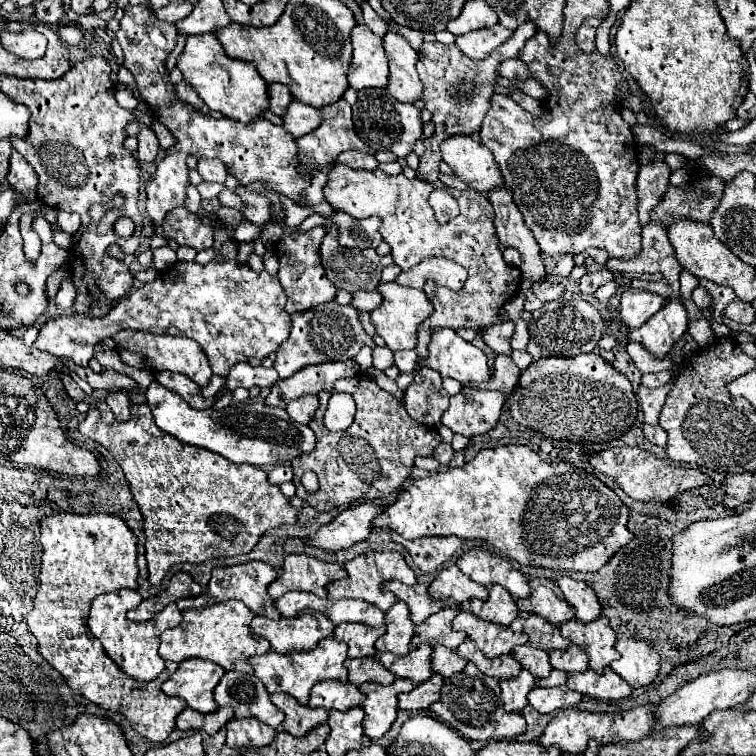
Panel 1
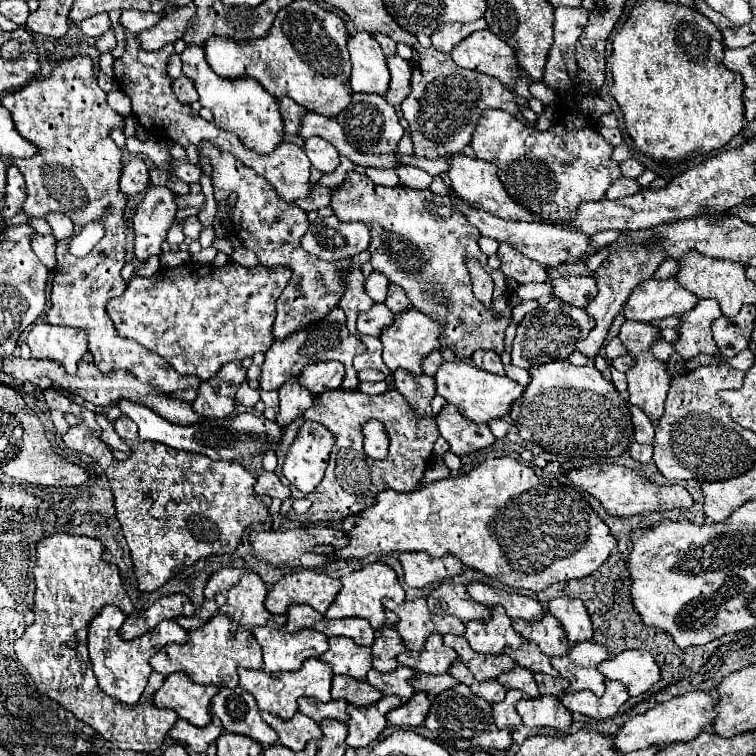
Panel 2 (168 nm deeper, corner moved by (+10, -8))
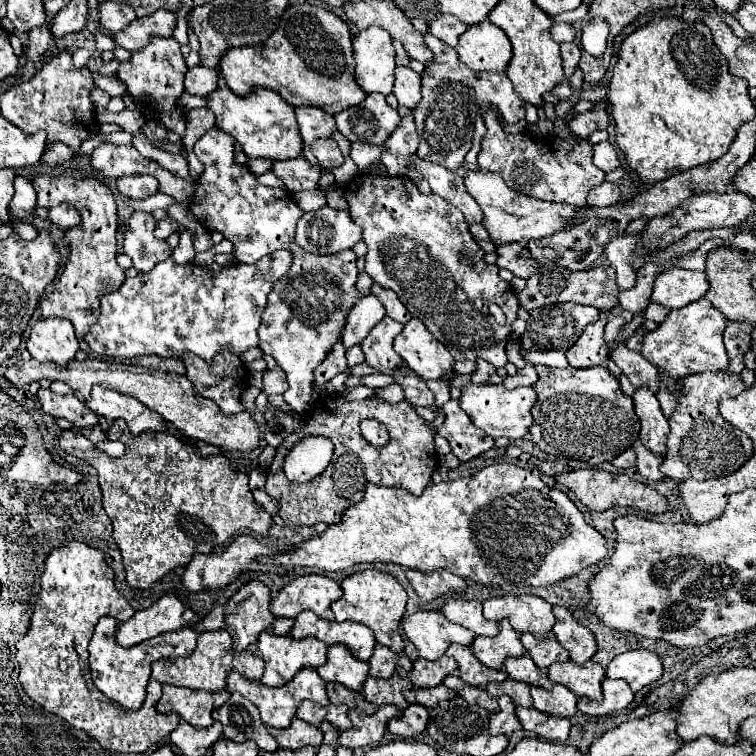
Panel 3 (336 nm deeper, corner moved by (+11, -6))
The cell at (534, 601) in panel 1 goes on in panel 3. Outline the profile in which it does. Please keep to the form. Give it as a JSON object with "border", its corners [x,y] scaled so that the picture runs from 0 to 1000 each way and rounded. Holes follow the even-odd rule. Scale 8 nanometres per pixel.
{"border":[[[690,839],[688,841],[693,857],[704,868],[712,884],[722,886],[733,876],[749,876],[751,873],[751,860],[735,849],[735,844],[728,839],[725,844],[709,844],[706,839]]]}

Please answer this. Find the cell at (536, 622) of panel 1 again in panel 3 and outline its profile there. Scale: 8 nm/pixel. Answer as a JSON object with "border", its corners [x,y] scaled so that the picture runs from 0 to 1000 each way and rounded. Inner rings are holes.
{"border":[[[690,865],[688,870],[672,870],[672,876],[667,876],[667,884],[672,889],[672,897],[677,899],[688,899],[696,905],[709,905],[717,907],[722,913],[730,913],[730,902],[725,897],[725,892],[720,886],[714,886],[704,870],[698,870],[698,865]]]}

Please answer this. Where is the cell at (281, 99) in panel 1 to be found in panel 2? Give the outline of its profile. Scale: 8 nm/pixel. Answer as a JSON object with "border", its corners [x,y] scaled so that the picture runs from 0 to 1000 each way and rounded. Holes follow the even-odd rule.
{"border":[[[369,130],[369,140],[372,140],[372,151],[374,151],[374,164],[377,164],[377,175],[380,177],[396,177],[398,172],[398,156],[409,148],[401,140],[396,140],[393,135],[388,135],[385,130]]]}

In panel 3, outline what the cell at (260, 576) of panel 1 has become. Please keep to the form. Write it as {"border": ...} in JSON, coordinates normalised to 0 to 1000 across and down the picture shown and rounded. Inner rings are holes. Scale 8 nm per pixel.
{"border":[[[331,767],[331,770],[320,772],[317,780],[315,780],[302,796],[288,799],[288,802],[280,802],[280,807],[278,807],[265,823],[259,823],[259,828],[251,828],[251,831],[259,833],[259,836],[294,831],[294,833],[299,833],[302,839],[307,839],[310,860],[325,860],[333,849],[339,849],[341,839],[349,836],[349,833],[352,833],[352,836],[370,839],[370,841],[384,839],[384,831],[386,831],[389,820],[386,820],[386,817],[378,817],[378,820],[376,820],[376,828],[373,828],[373,825],[368,823],[370,817],[360,815],[357,807],[354,807],[354,802],[357,802],[357,778],[354,778],[349,770],[344,770],[344,767]]]}

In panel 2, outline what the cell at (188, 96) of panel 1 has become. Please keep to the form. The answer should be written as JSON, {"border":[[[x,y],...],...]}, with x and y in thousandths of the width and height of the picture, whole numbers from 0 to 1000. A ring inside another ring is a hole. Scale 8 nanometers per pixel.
{"border":[[[242,98],[229,106],[229,122],[231,122],[231,127],[234,127],[242,138],[255,138],[255,135],[263,132],[263,124],[261,124],[261,119],[258,119],[255,106],[247,103],[247,101],[242,101]]]}

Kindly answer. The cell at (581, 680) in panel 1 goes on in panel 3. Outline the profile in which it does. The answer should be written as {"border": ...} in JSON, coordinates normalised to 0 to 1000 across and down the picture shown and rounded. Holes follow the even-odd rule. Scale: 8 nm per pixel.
{"border":[[[799,899],[799,926],[765,923],[765,939],[778,947],[804,947],[817,939],[825,939],[836,929],[839,918],[825,899]]]}

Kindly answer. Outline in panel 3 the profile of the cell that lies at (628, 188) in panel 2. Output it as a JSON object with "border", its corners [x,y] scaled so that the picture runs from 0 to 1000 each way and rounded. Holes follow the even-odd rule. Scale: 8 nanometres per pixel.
{"border":[[[796,241],[794,246],[783,249],[778,254],[778,272],[815,272],[820,267],[820,249],[817,243],[807,243],[807,241]]]}

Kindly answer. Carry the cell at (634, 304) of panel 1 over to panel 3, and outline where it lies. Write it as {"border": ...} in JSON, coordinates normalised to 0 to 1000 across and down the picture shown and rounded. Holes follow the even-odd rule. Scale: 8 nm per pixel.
{"border":[[[889,354],[873,362],[865,373],[862,399],[884,410],[905,407],[918,397],[926,397],[937,384],[937,370],[931,360]]]}

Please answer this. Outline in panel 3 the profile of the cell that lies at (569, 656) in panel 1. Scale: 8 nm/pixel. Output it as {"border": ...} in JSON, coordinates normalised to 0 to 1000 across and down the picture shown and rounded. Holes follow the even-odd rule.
{"border":[[[733,905],[733,913],[714,913],[712,907],[701,907],[706,937],[730,947],[757,947],[762,942],[762,918],[757,918],[749,907]]]}

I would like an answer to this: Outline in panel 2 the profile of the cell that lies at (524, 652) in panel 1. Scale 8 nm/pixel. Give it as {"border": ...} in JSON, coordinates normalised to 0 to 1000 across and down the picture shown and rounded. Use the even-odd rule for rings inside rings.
{"border":[[[684,881],[679,884],[679,889],[673,889],[673,892],[668,892],[668,894],[660,894],[657,902],[660,902],[668,913],[676,913],[676,910],[689,913],[692,921],[697,921],[697,923],[710,923],[710,921],[713,921],[710,905],[708,905],[708,899],[705,899],[705,892],[702,892],[702,889],[694,889],[692,884],[684,884]]]}

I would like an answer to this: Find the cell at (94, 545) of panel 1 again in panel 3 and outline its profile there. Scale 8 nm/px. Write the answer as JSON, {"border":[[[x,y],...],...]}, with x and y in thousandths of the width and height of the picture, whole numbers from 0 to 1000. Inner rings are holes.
{"border":[[[93,717],[69,728],[58,746],[40,831],[21,844],[26,905],[53,934],[85,950],[90,958],[106,960],[106,966],[130,979],[135,989],[148,995],[193,995],[235,960],[238,947],[228,942],[206,942],[214,905],[204,897],[196,905],[188,937],[180,942],[151,931],[122,905],[114,857],[122,844],[122,833],[135,815],[151,815],[161,823],[177,815],[175,802],[151,778],[151,757],[140,746],[138,730],[108,717]]]}

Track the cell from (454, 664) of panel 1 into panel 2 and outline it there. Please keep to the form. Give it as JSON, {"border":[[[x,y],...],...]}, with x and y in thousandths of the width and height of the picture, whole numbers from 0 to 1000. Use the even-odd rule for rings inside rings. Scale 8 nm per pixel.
{"border":[[[589,892],[589,894],[552,894],[546,899],[546,910],[549,915],[567,915],[570,921],[578,921],[594,910],[602,910],[604,899],[599,899],[599,894]]]}

